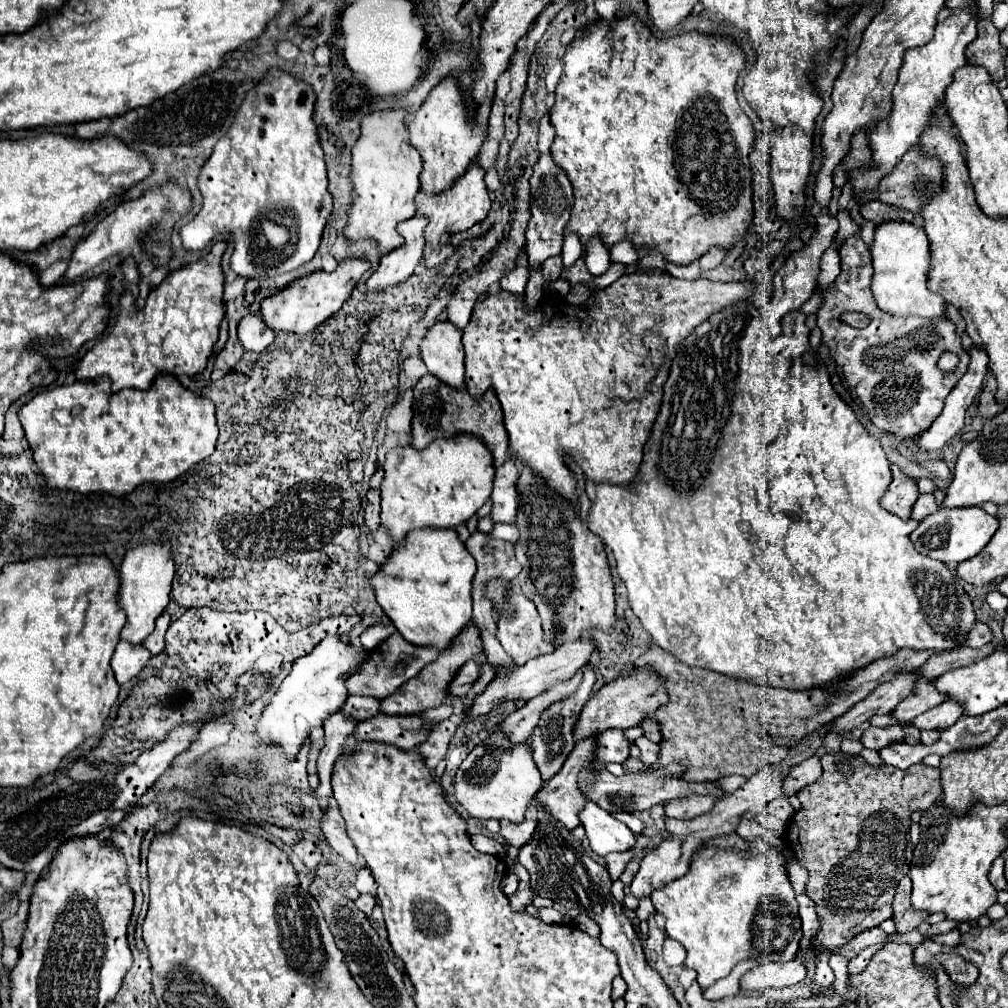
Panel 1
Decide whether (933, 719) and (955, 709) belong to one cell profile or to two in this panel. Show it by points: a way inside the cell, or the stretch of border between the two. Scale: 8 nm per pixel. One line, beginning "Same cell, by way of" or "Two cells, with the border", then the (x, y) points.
Same cell, by way of (944, 715)

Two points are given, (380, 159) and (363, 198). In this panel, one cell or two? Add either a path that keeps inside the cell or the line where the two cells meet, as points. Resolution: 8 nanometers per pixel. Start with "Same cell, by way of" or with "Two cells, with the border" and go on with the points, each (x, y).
Same cell, by way of (366, 186)

